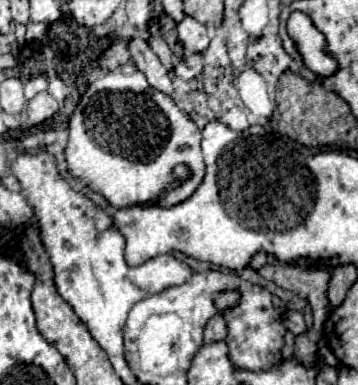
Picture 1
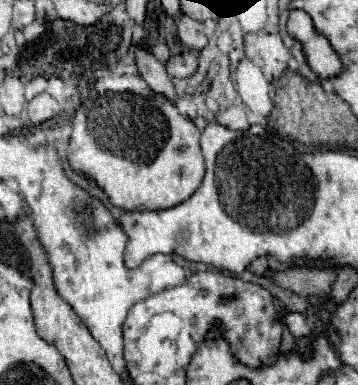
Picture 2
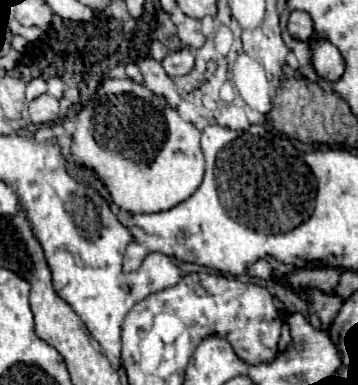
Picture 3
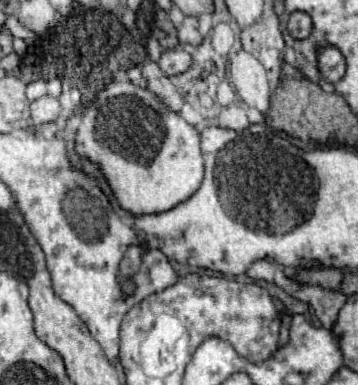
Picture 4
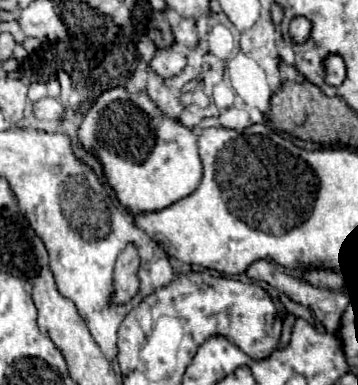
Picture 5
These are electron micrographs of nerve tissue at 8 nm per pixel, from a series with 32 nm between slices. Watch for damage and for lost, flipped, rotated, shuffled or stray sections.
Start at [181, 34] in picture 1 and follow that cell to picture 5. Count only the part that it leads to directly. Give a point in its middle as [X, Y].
[185, 34]

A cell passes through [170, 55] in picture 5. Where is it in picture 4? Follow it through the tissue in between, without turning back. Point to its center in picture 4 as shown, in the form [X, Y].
[175, 62]

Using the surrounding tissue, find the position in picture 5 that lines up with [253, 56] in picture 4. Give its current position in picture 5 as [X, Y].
[253, 60]

